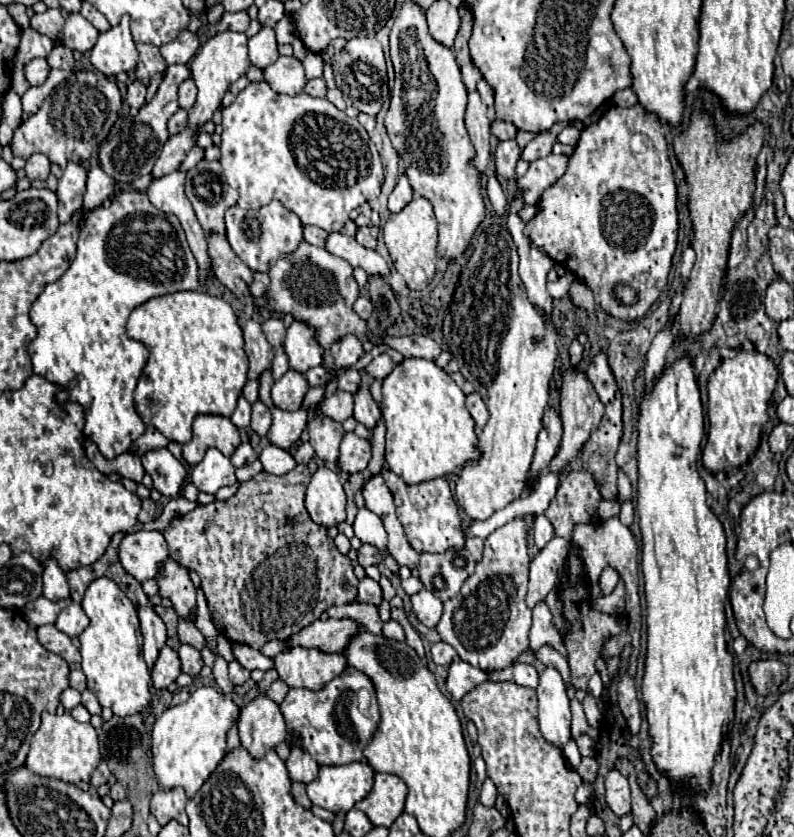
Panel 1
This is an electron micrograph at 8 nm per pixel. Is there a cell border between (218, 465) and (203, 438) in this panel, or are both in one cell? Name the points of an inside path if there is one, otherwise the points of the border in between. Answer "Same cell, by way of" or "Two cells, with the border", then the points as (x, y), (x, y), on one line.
Two cells, with the border (190, 467), (200, 463), (204, 459), (206, 451), (212, 447), (219, 449), (226, 457), (230, 458)

